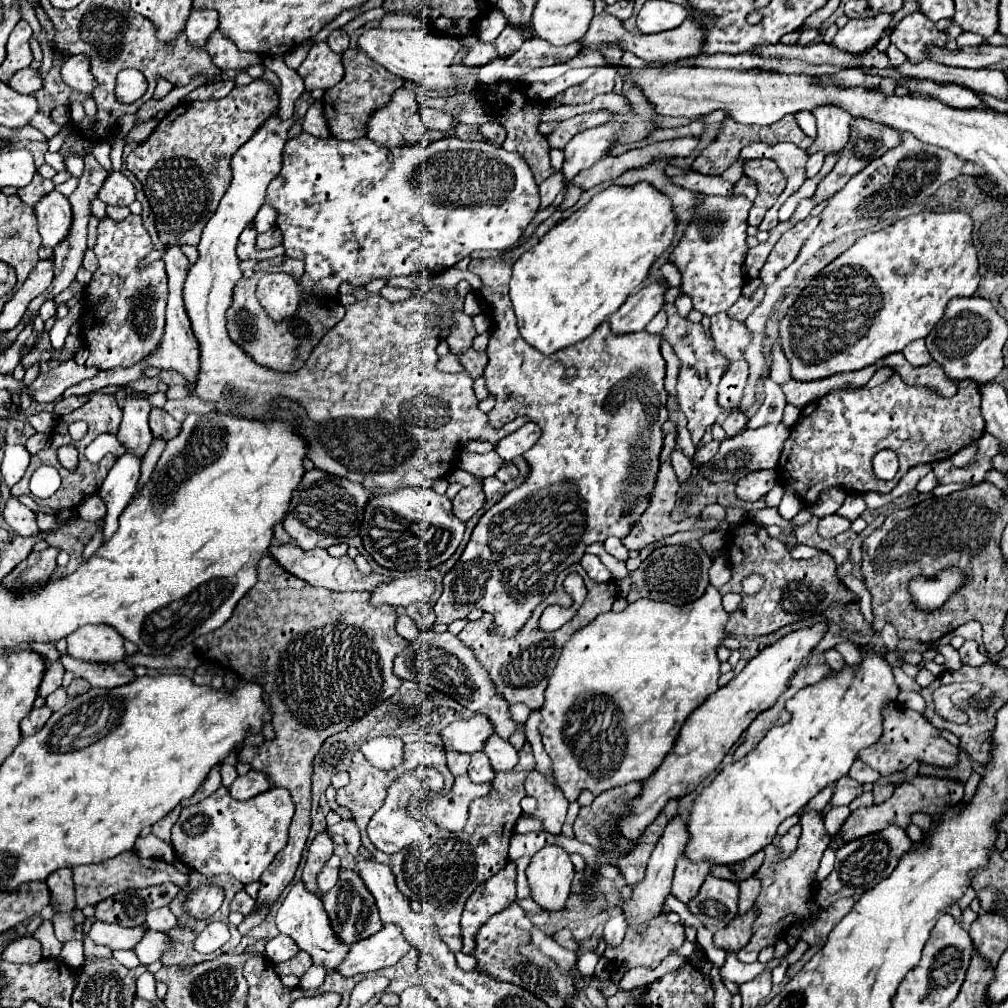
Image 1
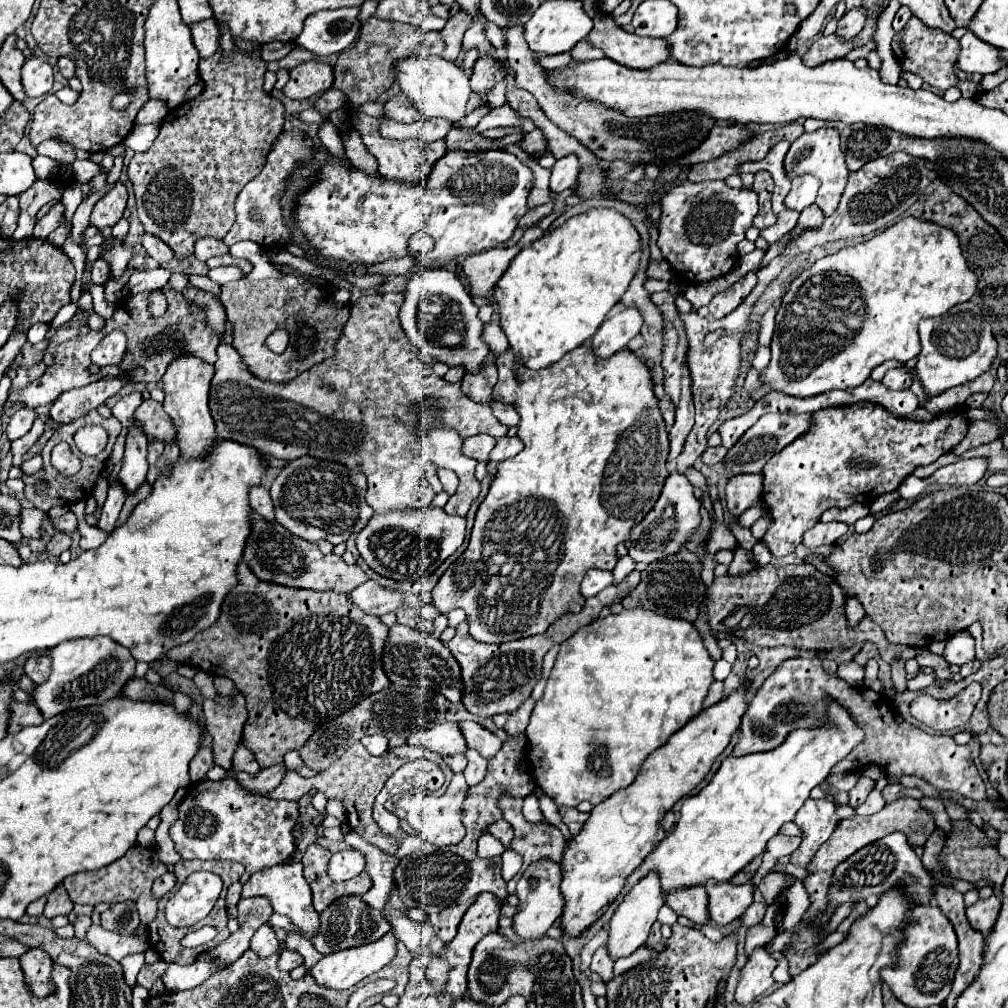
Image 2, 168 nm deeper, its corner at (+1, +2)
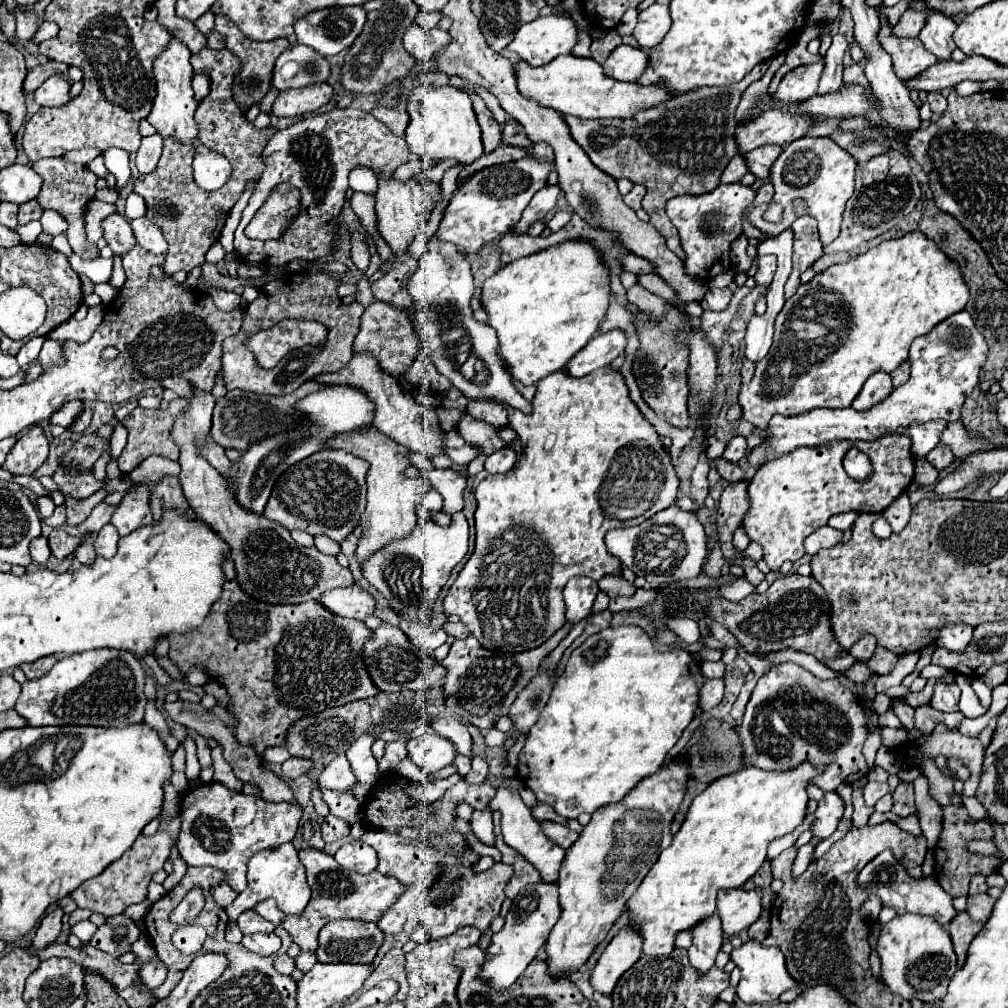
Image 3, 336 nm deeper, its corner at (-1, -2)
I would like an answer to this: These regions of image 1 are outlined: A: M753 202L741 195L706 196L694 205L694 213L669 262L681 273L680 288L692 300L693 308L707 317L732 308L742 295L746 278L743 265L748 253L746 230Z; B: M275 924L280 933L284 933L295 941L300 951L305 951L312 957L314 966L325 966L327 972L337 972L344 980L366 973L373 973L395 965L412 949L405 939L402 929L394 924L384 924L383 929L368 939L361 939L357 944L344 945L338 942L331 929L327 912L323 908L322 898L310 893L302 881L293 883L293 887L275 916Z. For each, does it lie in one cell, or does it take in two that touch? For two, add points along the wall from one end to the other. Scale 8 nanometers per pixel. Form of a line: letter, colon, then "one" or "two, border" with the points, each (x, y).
A: one
B: two, border (350, 946), (342, 959), (334, 971)

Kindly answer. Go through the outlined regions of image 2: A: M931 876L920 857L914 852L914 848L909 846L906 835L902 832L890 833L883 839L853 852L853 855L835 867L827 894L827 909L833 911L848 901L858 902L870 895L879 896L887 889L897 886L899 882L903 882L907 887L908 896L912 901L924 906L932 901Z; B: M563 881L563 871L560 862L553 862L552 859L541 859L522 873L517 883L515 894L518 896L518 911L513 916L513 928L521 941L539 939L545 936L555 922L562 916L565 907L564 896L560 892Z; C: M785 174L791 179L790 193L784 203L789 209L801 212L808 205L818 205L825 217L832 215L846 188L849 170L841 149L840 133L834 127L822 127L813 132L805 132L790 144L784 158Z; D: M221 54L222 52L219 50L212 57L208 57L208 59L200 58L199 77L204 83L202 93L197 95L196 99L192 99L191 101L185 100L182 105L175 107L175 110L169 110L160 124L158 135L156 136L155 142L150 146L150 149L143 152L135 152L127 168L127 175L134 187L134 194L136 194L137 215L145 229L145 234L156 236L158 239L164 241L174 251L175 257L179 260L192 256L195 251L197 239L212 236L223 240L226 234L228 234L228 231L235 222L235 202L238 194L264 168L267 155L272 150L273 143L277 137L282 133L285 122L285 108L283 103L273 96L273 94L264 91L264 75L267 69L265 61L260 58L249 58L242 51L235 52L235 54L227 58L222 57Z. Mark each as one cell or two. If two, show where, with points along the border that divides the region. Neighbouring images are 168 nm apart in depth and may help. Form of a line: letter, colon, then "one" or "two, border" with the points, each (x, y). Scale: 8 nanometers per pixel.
A: one
B: one
C: two, border (791, 180), (800, 174), (811, 174), (818, 182), (815, 203)
D: one

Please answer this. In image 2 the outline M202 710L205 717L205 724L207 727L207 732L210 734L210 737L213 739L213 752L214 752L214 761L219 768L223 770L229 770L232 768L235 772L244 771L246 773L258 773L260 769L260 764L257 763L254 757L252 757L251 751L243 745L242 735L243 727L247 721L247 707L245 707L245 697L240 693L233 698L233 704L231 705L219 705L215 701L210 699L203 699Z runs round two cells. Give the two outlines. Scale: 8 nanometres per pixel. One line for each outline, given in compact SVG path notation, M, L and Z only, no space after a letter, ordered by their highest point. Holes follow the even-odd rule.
M239 693L231 705L219 705L210 699L203 699L202 710L207 732L213 739L215 764L223 770L229 770L247 721L245 697Z
M241 742L238 745L238 749L236 749L234 757L232 757L232 769L235 772L244 771L254 775L254 773L258 773L262 768L255 758L252 757L251 751Z

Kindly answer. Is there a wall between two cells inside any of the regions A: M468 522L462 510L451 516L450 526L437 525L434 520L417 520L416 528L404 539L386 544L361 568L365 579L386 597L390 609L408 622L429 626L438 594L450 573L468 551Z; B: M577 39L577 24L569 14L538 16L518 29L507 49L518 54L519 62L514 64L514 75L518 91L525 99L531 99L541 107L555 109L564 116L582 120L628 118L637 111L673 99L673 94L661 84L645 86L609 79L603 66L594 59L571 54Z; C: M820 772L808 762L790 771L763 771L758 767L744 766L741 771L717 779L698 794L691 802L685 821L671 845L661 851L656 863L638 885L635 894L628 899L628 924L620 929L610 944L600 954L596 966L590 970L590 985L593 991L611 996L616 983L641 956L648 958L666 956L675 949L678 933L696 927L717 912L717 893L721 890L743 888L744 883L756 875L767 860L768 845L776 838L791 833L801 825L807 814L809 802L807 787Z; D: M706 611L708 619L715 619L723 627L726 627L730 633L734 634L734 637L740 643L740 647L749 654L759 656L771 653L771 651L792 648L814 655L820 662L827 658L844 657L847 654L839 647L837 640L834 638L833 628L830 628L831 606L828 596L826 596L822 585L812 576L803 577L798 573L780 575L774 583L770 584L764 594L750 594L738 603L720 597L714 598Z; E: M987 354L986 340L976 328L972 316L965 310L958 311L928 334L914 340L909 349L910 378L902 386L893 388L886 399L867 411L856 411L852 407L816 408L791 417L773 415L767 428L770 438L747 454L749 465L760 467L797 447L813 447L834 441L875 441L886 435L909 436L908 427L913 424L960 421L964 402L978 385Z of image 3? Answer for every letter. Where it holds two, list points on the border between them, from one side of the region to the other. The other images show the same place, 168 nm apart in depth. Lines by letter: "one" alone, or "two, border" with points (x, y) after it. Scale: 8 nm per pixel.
A: one
B: two, border (570, 54), (562, 53), (546, 64), (539, 66), (533, 66), (524, 60), (519, 60)
C: two, border (628, 925), (641, 938), (641, 953), (643, 955)
D: one
E: one

